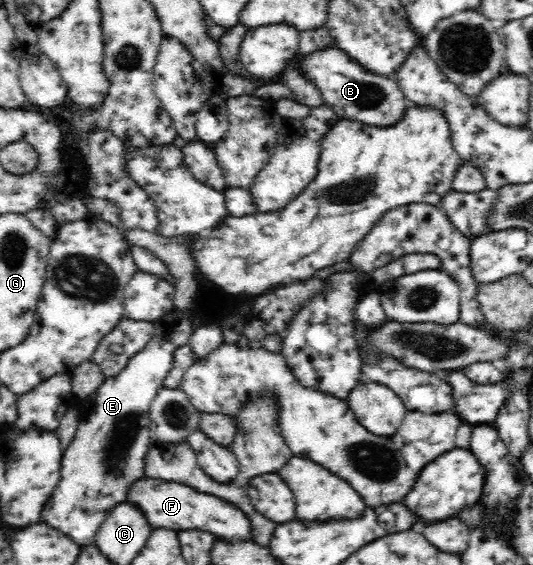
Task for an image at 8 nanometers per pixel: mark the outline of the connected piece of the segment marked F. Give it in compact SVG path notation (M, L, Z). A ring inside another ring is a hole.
M143 475L138 481L129 484L125 501L145 514L149 527L169 530L206 530L221 540L251 540L251 521L247 516L227 504L225 500L211 494L203 494L183 483L152 479Z

